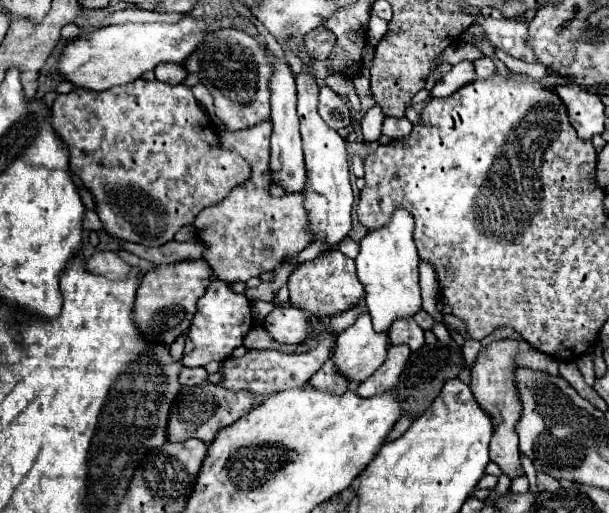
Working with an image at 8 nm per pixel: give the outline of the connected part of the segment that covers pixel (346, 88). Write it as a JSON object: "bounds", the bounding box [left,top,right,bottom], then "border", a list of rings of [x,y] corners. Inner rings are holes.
{"bounds":[325,74,361,112],"border":[[[332,74],[328,75],[325,79],[325,84],[332,88],[336,93],[340,95],[346,95],[349,98],[351,107],[359,112],[361,110],[361,104],[359,97],[356,94],[353,82],[351,79],[341,75]]]}

